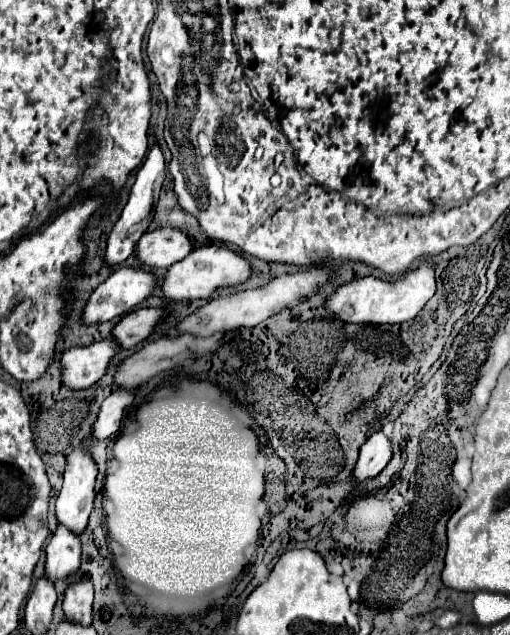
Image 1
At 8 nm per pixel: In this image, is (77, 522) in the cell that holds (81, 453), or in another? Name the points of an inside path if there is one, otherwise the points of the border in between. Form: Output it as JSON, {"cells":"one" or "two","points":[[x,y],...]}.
{"cells":"one","points":[[74,520]]}

